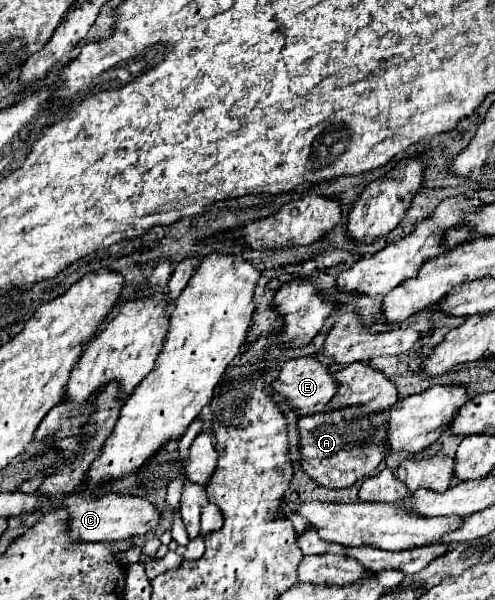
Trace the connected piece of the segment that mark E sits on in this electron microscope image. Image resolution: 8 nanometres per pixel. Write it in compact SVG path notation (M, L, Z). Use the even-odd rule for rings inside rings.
M312 355L312 357L300 357L300 359L286 361L280 371L280 377L272 383L272 387L276 391L280 391L284 395L284 399L290 403L290 407L298 413L298 417L302 417L308 413L322 411L340 385L336 381L336 373L330 371L328 365L322 365L316 355Z

